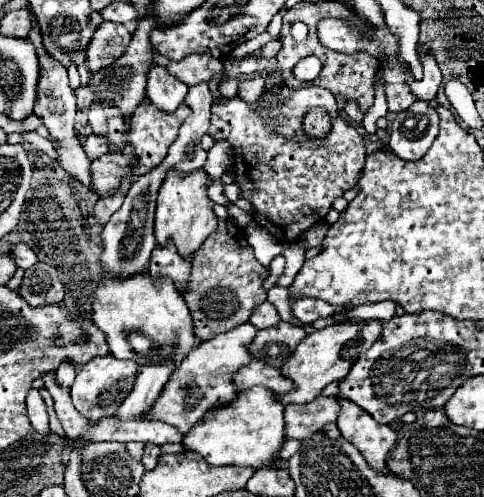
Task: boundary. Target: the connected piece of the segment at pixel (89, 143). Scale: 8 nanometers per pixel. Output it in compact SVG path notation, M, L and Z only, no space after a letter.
M90 134L90 136L86 138L84 152L86 152L86 156L88 156L90 160L96 160L96 158L100 158L102 154L108 152L108 144L106 144L104 138L100 138L100 136L96 136L96 134Z

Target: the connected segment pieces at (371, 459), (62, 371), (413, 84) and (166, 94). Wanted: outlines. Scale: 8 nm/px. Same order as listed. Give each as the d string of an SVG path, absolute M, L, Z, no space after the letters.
M340 398L340 404L342 410L336 424L342 438L352 442L360 450L372 470L386 470L386 456L396 444L396 432L388 424L376 422L354 402Z
M62 362L60 368L56 370L58 384L60 384L60 386L72 386L72 382L74 382L74 374L76 374L76 368L74 368L70 362Z
M424 54L422 68L424 68L424 78L422 80L408 78L408 86L410 86L412 94L416 96L416 100L434 100L434 96L438 92L438 86L440 86L440 80L442 80L440 68L436 66L434 58L428 60L426 54Z
M164 66L152 68L146 94L156 108L164 112L174 112L184 102L186 92L188 92L188 86L178 78L172 78L172 74L168 74Z

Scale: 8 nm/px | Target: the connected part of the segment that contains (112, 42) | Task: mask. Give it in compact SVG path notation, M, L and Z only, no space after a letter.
M102 22L100 30L94 32L92 42L86 52L86 66L96 72L100 68L110 66L116 58L120 58L130 42L130 30L126 26L114 22Z

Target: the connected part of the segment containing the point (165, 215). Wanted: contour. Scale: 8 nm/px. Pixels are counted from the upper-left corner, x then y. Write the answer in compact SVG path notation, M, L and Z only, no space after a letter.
M204 168L180 174L180 170L168 170L160 190L156 206L156 242L164 244L168 238L176 242L176 248L182 256L194 254L202 242L216 230L218 216L214 214L216 202L208 198L208 174Z

